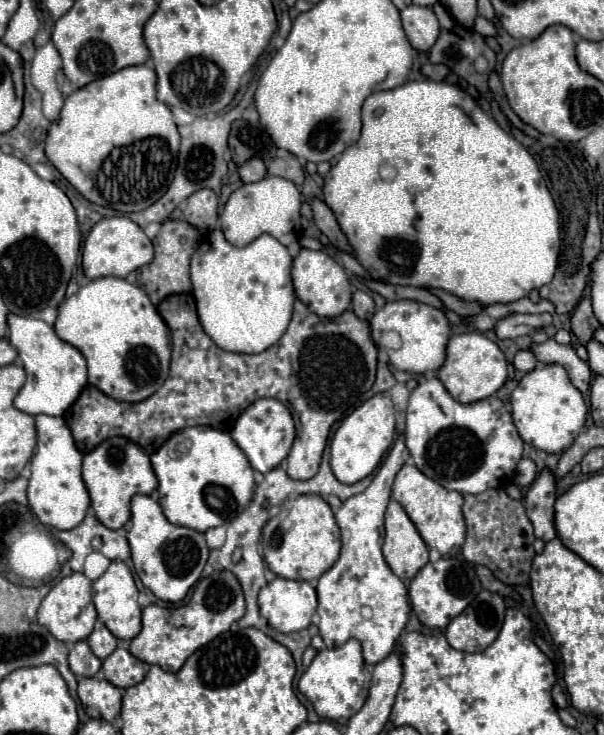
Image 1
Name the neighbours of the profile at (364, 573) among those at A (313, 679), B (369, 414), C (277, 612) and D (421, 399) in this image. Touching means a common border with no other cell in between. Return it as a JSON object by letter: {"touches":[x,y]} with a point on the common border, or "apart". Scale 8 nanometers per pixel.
{"A":{"touches":[353,638]},"B":{"touches":[385,454]},"C":{"touches":[312,615]},"D":{"touches":[406,447]}}

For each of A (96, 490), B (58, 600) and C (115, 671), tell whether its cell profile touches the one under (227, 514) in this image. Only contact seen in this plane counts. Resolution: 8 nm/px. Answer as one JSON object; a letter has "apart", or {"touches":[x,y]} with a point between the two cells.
{"A":{"touches":[154,473]},"B":"apart","C":"apart"}

